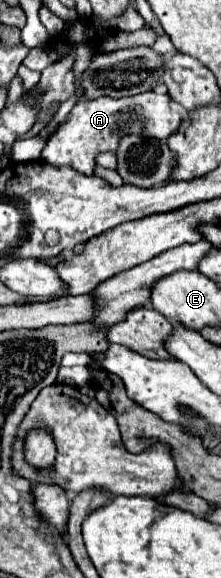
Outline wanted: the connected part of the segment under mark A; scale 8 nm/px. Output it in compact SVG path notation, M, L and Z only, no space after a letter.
M143 92L137 96L125 98L97 98L97 100L79 100L69 114L69 120L59 124L59 128L51 134L47 146L43 148L41 158L51 166L71 166L81 174L93 174L95 156L99 152L115 152L115 146L127 130L139 130L147 136L167 140L179 126L181 116L171 112L169 96Z

